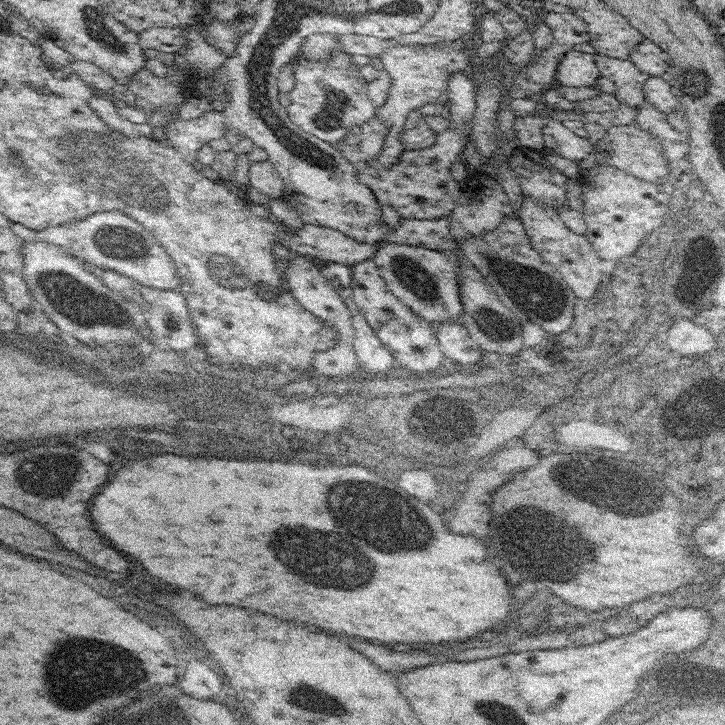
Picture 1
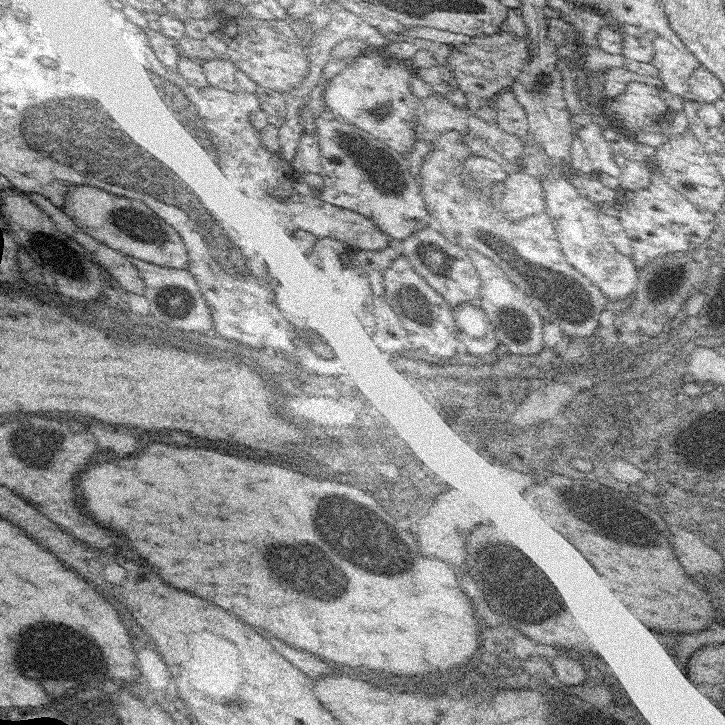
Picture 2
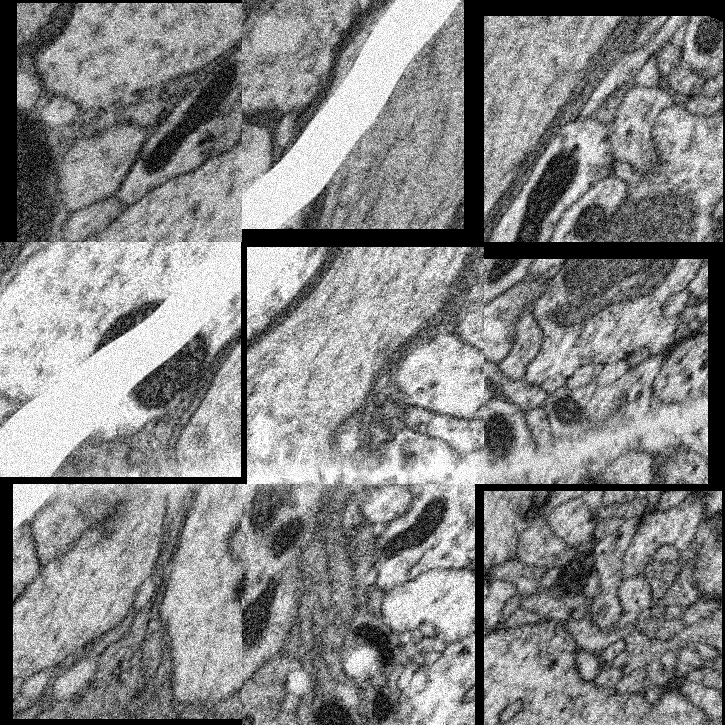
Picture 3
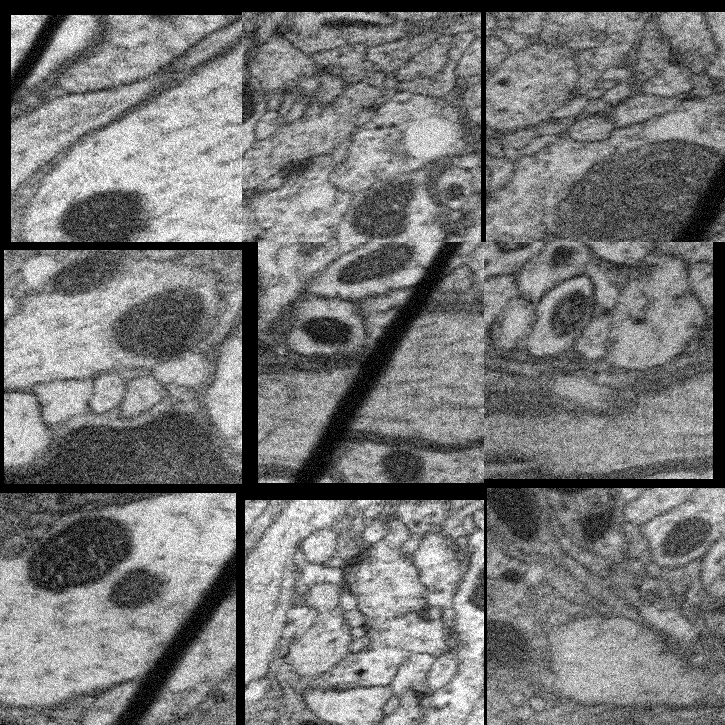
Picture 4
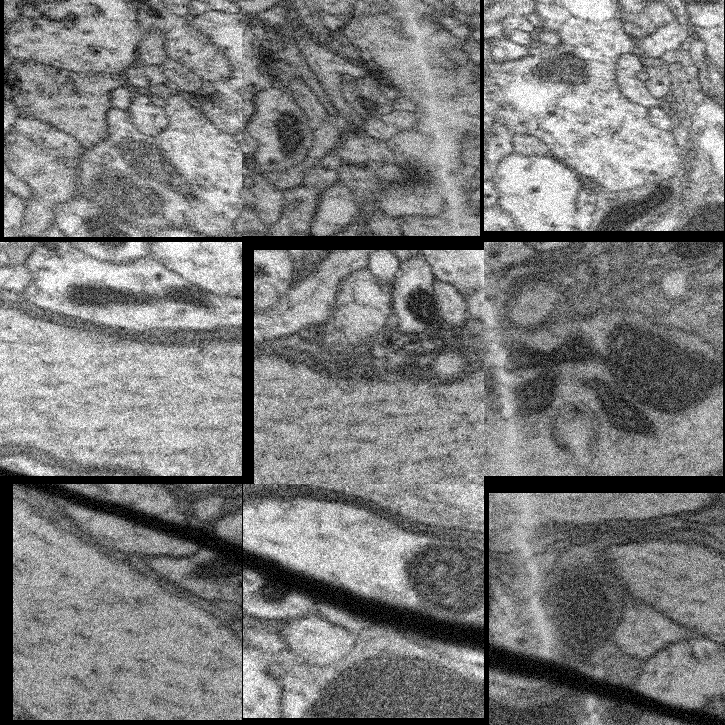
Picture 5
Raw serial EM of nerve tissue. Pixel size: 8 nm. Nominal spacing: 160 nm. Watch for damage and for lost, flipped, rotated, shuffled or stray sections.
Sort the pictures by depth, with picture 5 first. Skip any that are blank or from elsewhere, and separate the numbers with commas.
5, 3, 4, 2, 1

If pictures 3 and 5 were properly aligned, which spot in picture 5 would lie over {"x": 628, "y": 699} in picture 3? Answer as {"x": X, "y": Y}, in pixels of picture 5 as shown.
{"x": 546, "y": 1}

